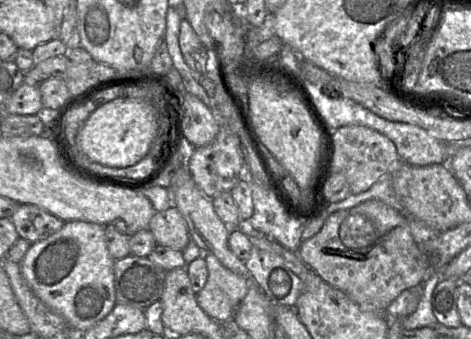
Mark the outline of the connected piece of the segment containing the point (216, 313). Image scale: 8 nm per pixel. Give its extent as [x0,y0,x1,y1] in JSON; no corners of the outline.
[197,253,250,322]

